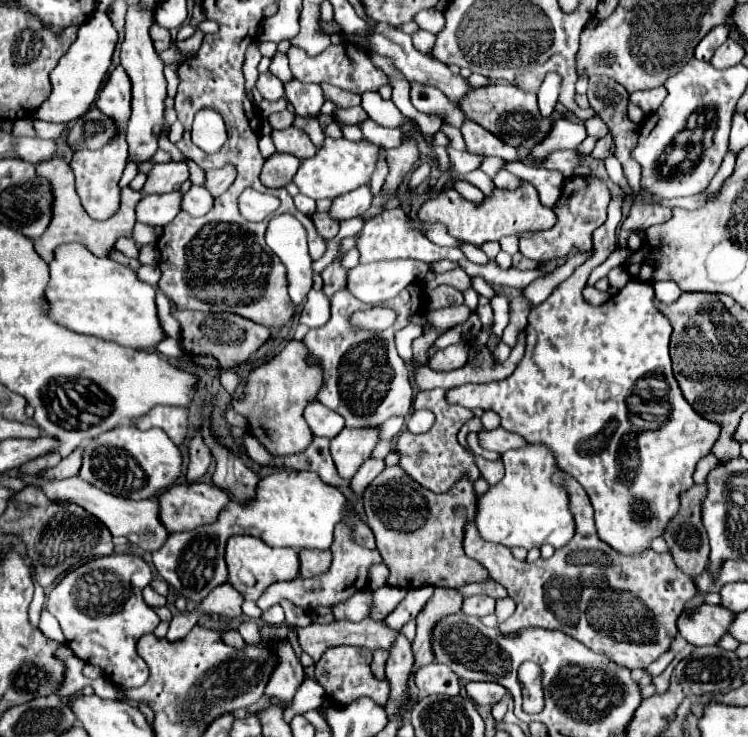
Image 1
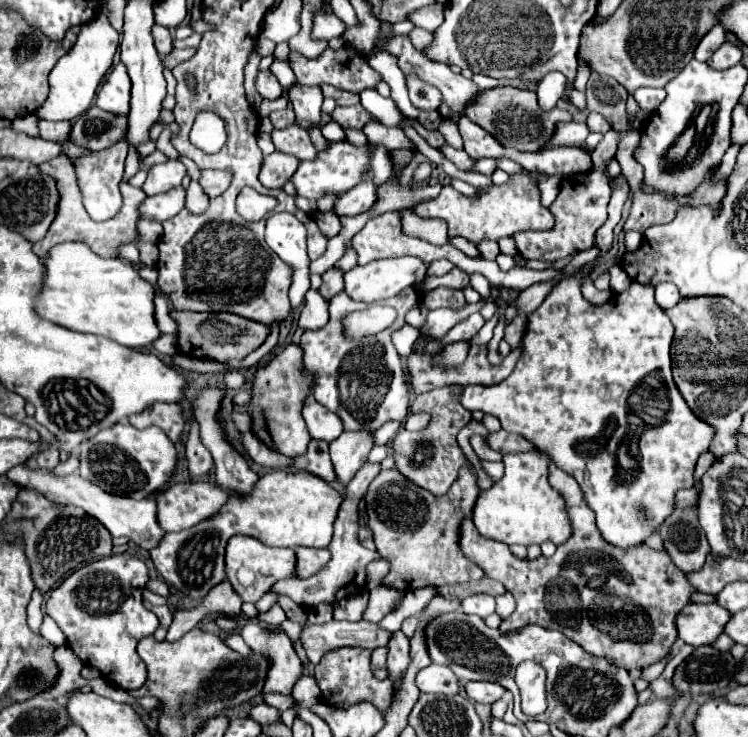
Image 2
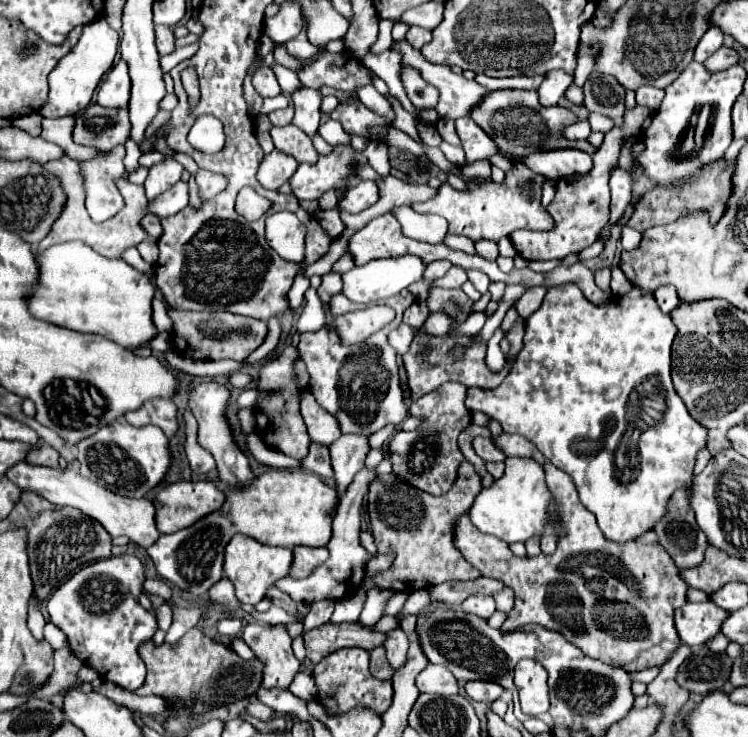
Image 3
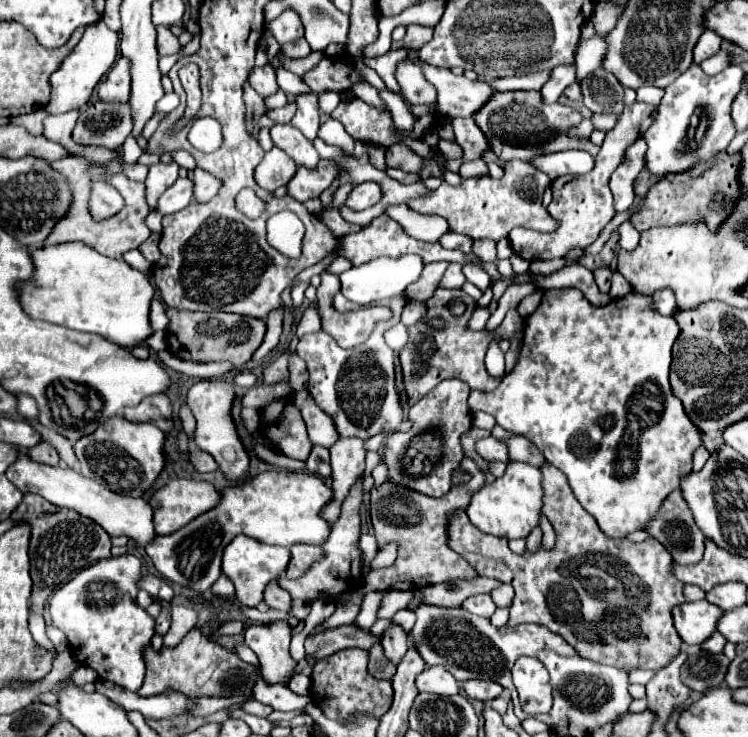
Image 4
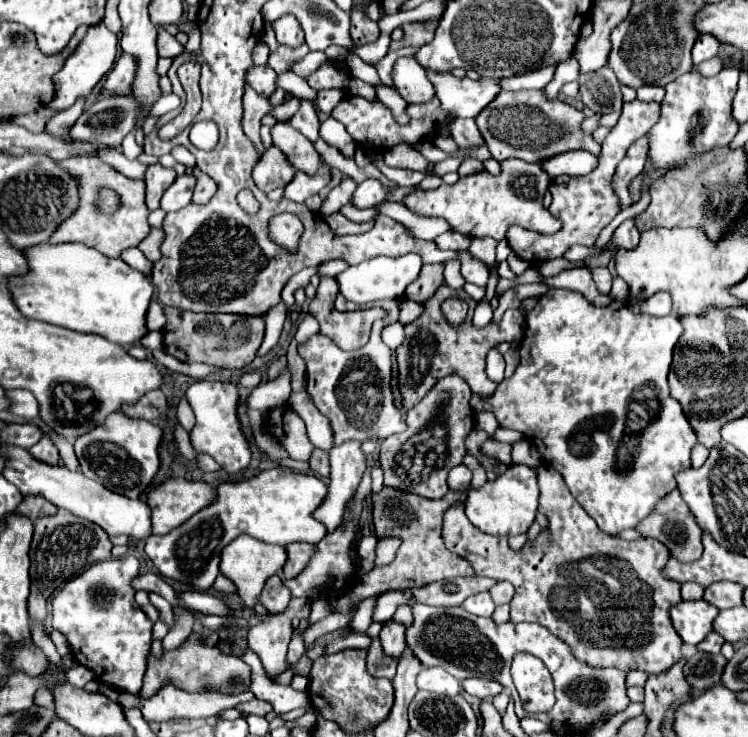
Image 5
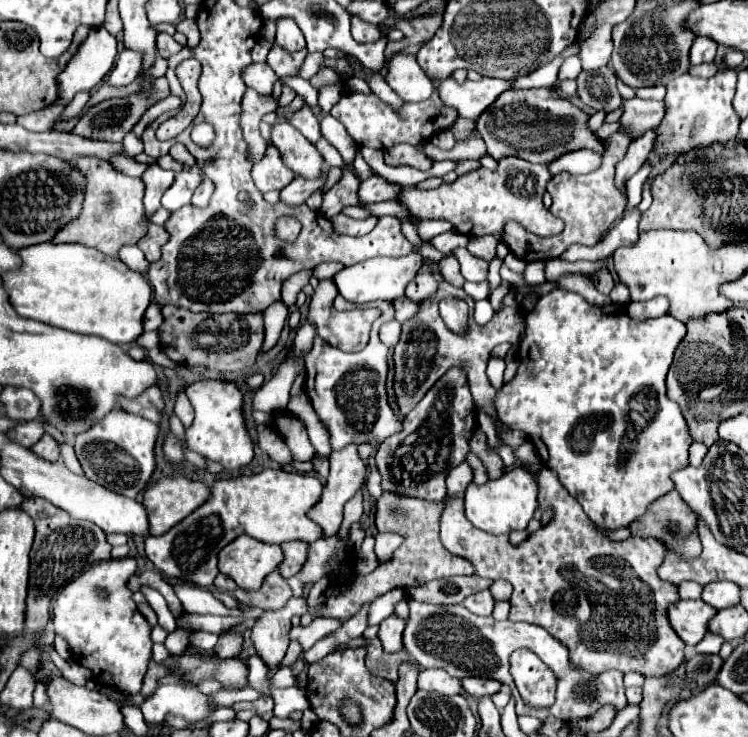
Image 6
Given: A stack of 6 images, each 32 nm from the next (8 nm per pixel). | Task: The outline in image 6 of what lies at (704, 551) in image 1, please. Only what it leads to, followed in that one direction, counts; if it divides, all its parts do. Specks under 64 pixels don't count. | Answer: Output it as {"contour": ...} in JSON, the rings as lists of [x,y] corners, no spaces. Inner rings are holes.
{"contour":[[[676,490],[664,494],[660,500],[656,500],[656,504],[652,504],[652,508],[648,508],[644,518],[636,520],[636,524],[632,524],[630,530],[634,532],[634,536],[652,536],[652,538],[664,540],[664,544],[668,548],[676,550],[686,560],[698,558],[702,552],[702,544],[700,544],[698,530],[696,530],[696,516],[692,516],[690,508],[684,504],[684,500],[680,498],[680,494]]]}

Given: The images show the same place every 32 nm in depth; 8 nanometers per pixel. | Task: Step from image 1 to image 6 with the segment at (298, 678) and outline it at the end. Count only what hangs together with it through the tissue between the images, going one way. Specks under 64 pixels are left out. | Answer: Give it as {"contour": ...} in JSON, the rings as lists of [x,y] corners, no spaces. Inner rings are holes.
{"contour":[[[290,598],[282,610],[264,612],[250,634],[250,642],[256,648],[258,656],[264,660],[268,670],[282,666],[286,648],[288,648],[288,632],[292,628],[292,616],[304,616],[308,612],[308,604],[304,598]]]}

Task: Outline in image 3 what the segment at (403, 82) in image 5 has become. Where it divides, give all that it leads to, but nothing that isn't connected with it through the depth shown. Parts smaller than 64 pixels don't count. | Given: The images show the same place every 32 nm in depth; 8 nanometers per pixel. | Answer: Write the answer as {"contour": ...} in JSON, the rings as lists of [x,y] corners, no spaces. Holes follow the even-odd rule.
{"contour":[[[402,68],[402,82],[404,82],[404,88],[408,92],[408,98],[410,102],[416,106],[416,108],[434,108],[436,106],[436,100],[438,100],[438,90],[432,88],[430,84],[426,84],[418,72],[412,72],[412,68]]]}

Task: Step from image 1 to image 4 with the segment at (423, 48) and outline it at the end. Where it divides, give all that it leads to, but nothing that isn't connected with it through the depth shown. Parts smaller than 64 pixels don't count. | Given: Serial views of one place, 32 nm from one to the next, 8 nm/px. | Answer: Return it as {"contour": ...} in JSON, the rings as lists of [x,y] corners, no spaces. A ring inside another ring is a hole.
{"contour":[[[408,26],[408,32],[406,32],[404,40],[393,41],[391,49],[397,50],[408,46],[412,50],[420,50],[430,40],[432,40],[432,28],[426,28],[426,26]]]}

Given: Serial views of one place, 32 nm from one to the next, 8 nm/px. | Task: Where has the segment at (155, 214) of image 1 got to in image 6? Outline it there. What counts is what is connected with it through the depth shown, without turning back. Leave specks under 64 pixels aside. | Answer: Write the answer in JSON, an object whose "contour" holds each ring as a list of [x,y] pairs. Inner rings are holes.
{"contour":[[[196,166],[178,172],[174,184],[162,196],[162,208],[170,210],[170,212],[176,212],[182,206],[190,204],[190,198],[196,190],[196,184],[200,184],[200,180],[202,180],[202,172]]]}

